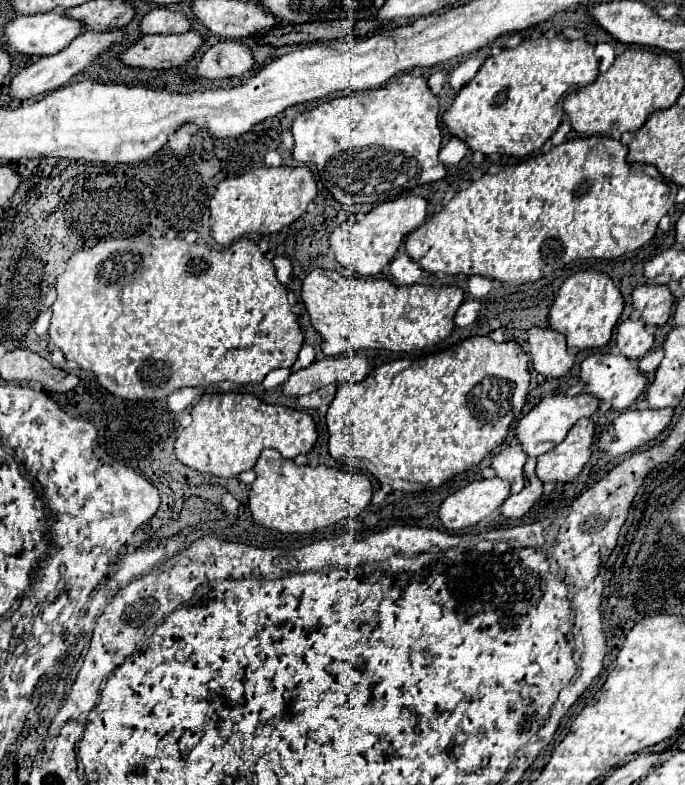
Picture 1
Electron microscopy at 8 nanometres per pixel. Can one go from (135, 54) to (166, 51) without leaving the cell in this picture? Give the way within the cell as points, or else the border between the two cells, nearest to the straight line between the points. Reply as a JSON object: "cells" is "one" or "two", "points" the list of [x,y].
{"cells":"one","points":[[149,53]]}

